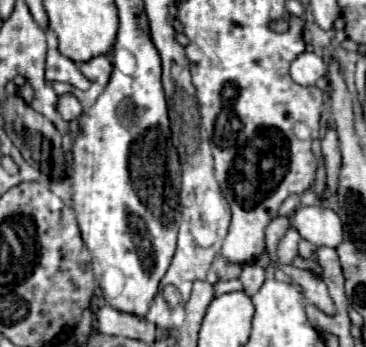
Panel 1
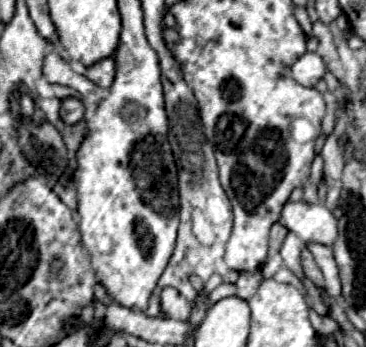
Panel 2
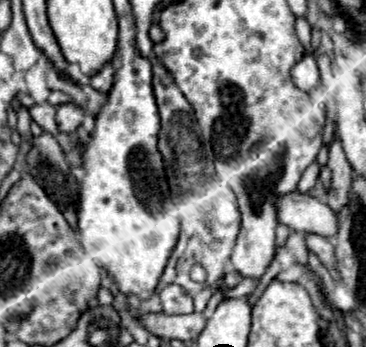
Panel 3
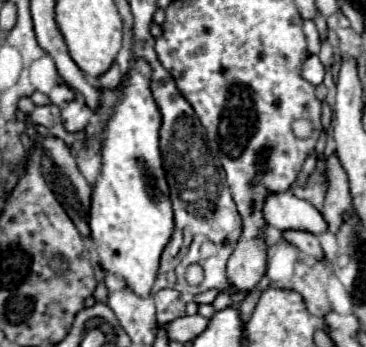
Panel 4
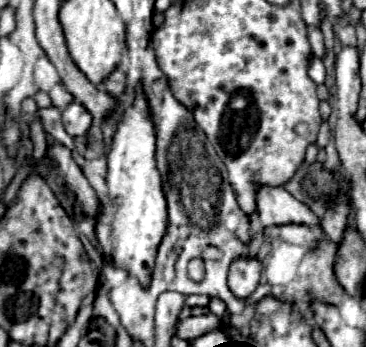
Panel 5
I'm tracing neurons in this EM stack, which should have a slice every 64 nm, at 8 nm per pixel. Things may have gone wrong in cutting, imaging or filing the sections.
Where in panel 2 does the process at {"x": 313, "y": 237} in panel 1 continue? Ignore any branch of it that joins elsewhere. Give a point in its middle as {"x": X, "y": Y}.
{"x": 316, "y": 223}

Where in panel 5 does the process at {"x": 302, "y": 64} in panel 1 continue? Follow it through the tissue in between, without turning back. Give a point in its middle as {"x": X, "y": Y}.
{"x": 317, "y": 72}

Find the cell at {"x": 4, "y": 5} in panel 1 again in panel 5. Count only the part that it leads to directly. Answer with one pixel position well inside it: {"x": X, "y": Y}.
{"x": 7, "y": 19}

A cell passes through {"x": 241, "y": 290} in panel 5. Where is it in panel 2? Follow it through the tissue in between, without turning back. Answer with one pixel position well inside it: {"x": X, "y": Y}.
{"x": 239, "y": 36}

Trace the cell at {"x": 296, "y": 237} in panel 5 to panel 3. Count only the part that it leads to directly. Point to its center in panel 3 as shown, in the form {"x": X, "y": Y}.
{"x": 321, "y": 245}

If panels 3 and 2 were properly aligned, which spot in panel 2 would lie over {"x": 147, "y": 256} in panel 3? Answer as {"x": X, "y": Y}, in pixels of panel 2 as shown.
{"x": 143, "y": 260}

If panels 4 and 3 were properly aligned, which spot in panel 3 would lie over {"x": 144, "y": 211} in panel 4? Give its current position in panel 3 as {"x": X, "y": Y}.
{"x": 140, "y": 215}

